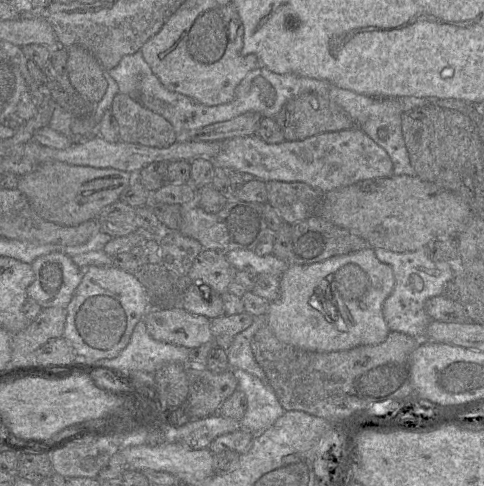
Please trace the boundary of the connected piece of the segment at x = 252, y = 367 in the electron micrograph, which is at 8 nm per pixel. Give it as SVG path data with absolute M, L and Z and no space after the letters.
M267 313L254 317L250 327L238 333L226 351L230 369L245 370L259 378L264 384L269 384L264 370L256 361L251 349L251 342L255 333L265 323L267 323Z

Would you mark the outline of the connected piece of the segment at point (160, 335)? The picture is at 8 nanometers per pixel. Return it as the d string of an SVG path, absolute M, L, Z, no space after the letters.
M149 309L143 321L150 336L160 342L192 349L214 341L210 320L184 309Z

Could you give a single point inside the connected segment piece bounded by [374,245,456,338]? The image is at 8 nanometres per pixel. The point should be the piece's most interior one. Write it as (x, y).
(418, 278)

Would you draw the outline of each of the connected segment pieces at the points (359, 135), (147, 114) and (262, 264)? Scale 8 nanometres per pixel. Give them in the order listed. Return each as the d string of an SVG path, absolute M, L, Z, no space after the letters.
M358 127L278 144L266 143L257 135L238 136L222 142L219 153L210 159L216 167L248 172L264 182L303 182L327 192L362 180L394 175L388 153Z
M118 93L113 98L111 111L117 121L119 140L150 147L169 147L178 140L173 125L160 114L143 106L135 97Z
M231 250L225 253L227 261L236 269L255 277L270 274L281 277L288 268L288 262L274 254L258 255L253 250Z

